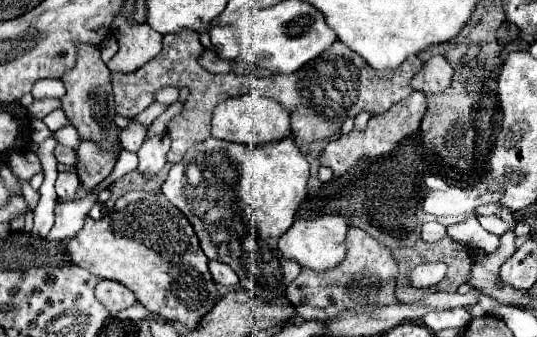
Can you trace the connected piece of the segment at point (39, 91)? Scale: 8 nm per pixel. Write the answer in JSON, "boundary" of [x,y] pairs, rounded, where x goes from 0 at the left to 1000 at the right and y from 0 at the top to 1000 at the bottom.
{"boundary":[[[73,237],[73,243],[65,243],[58,279],[61,279],[65,297],[117,291],[121,285],[121,255],[117,255],[114,237]]]}

